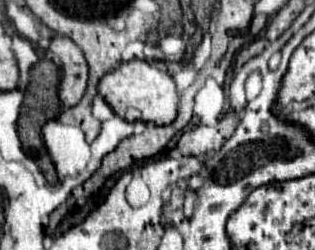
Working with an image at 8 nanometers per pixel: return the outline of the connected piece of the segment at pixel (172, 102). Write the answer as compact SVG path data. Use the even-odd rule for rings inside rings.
M137 58L129 62L121 62L121 66L107 72L99 80L97 92L105 98L105 102L113 108L117 116L125 118L125 112L129 108L137 108L141 112L143 122L155 122L159 126L171 124L179 108L179 94L175 88L175 80L167 72L147 64L145 60L137 60Z

